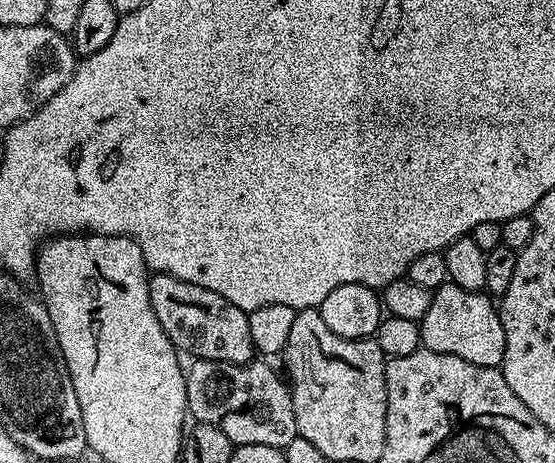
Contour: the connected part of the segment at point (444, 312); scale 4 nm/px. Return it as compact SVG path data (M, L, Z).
M447 281L433 291L431 308L427 308L419 325L424 349L459 356L459 360L471 360L471 364L500 367L505 351L503 324L500 309L488 293L464 290Z

